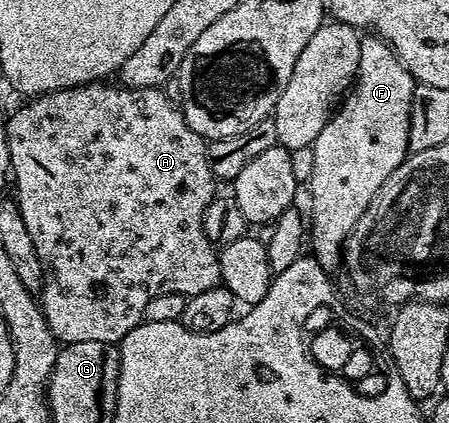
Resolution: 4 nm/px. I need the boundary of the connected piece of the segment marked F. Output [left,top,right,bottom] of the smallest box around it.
[307,34,414,272]

